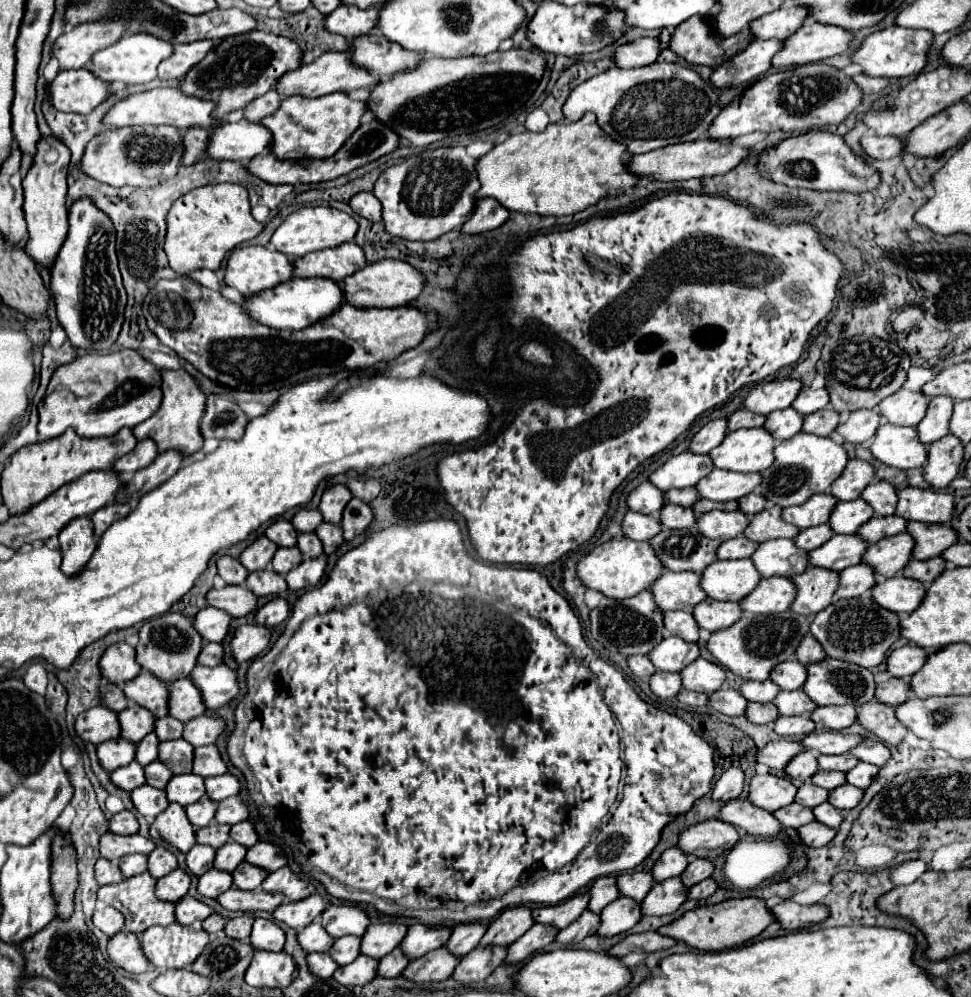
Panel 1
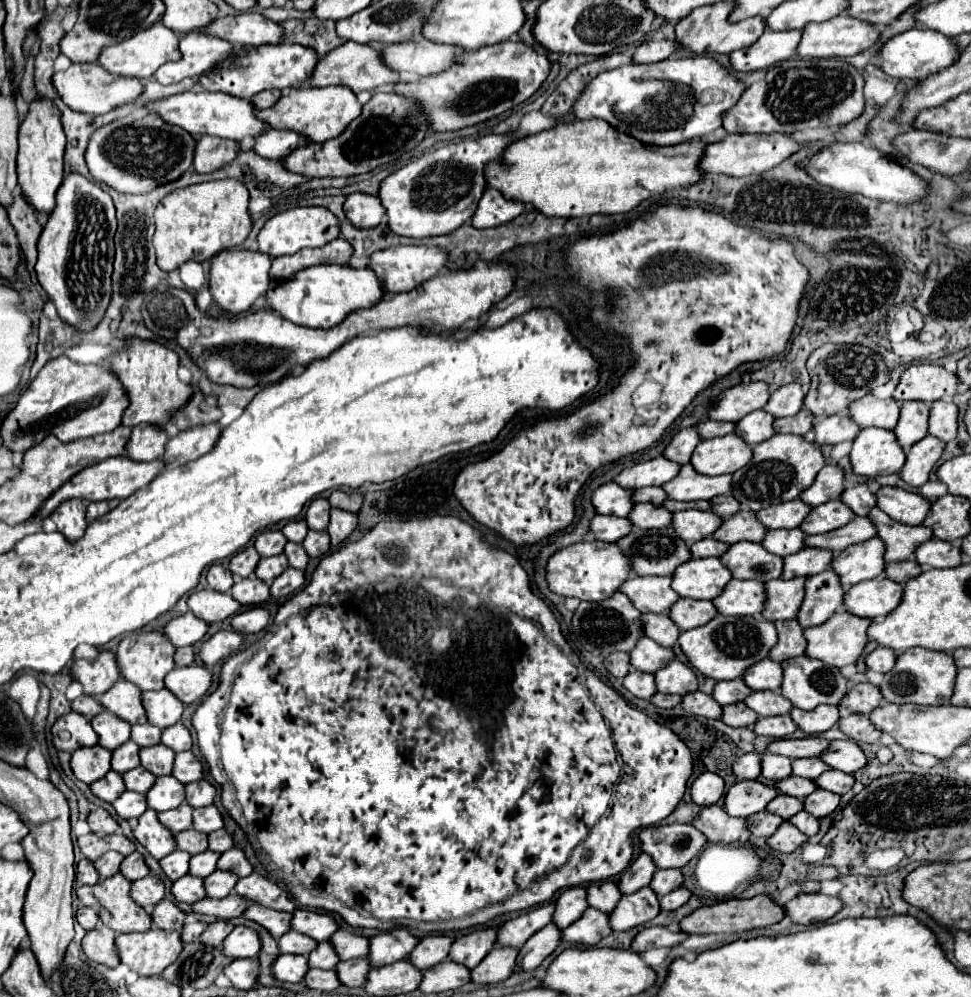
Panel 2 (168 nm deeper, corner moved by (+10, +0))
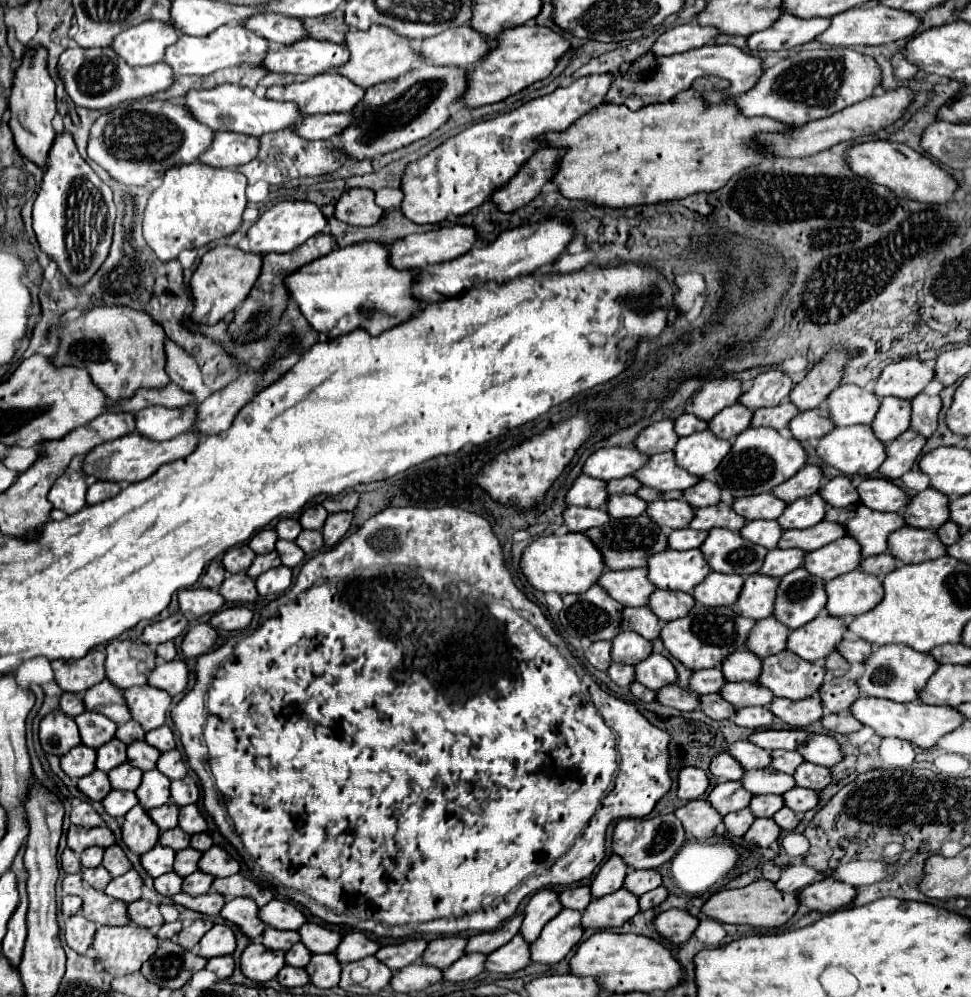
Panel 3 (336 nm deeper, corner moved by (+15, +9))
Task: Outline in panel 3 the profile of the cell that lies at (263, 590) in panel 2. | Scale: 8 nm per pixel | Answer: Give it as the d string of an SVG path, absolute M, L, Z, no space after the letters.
M245 572L239 574L229 574L219 592L227 602L255 602L257 600L257 590L255 590L255 580L249 578Z

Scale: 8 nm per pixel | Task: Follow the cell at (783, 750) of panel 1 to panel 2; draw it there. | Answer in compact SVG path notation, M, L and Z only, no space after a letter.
M752 751L752 753L744 753L734 761L734 775L738 779L756 779L760 775L760 753Z

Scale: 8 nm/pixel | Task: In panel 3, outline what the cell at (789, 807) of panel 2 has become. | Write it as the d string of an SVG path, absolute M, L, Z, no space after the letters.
M753 796L749 802L749 810L755 818L771 818L779 808L783 808L781 796Z

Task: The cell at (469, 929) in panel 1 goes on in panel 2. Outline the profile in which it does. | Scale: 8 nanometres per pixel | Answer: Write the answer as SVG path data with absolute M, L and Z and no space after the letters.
M428 935L428 937L424 937L416 945L416 949L410 953L408 959L418 969L426 971L428 967L438 965L438 963L442 963L448 957L452 943L454 943L454 937L448 937L448 935Z

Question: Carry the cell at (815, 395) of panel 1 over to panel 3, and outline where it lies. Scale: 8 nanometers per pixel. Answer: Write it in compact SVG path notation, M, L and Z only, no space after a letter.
M769 370L755 376L753 386L741 394L739 404L747 406L749 410L757 410L763 406L777 406L781 400L789 396L793 382L781 370Z

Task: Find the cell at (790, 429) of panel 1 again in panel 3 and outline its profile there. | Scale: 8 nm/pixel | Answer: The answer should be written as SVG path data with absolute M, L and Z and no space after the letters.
M741 404L727 406L717 416L709 420L709 428L717 438L733 440L737 434L741 434L745 428L749 428L753 412Z

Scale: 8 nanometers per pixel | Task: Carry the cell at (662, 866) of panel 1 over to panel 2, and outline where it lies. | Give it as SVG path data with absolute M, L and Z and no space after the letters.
M640 853L638 859L624 871L622 879L620 879L620 891L624 895L630 895L630 893L636 893L640 887L646 887L650 883L650 879L654 877L654 861L650 859L650 855L644 855Z

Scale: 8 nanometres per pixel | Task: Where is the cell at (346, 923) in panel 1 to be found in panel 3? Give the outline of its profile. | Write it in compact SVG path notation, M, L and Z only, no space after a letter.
M273 898L269 904L259 908L259 918L265 922L265 926L277 928L277 930L299 930L301 924L307 922L307 918L287 900Z

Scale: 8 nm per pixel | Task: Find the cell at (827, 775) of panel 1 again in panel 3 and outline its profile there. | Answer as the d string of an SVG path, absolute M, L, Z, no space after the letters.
M765 768L765 770L745 772L741 776L741 784L753 796L759 796L759 794L785 794L795 786L795 780L789 774L781 774L771 768Z

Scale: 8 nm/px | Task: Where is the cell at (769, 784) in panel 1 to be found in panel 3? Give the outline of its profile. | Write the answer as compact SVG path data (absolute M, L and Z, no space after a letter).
M719 782L707 796L707 802L721 816L747 808L749 800L751 800L751 794L741 786L741 782Z

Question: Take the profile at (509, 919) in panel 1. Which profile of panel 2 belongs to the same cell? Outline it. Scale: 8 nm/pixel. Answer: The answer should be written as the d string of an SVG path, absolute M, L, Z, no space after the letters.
M498 927L476 929L464 937L458 937L448 957L456 963L474 969L494 949L494 935L498 935Z

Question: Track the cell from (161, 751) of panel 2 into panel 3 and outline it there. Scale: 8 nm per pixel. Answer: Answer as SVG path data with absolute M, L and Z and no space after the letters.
M131 742L127 746L127 760L131 766L147 772L147 770L155 770L157 758L161 756L159 750L155 750L153 746L149 746L147 742Z

